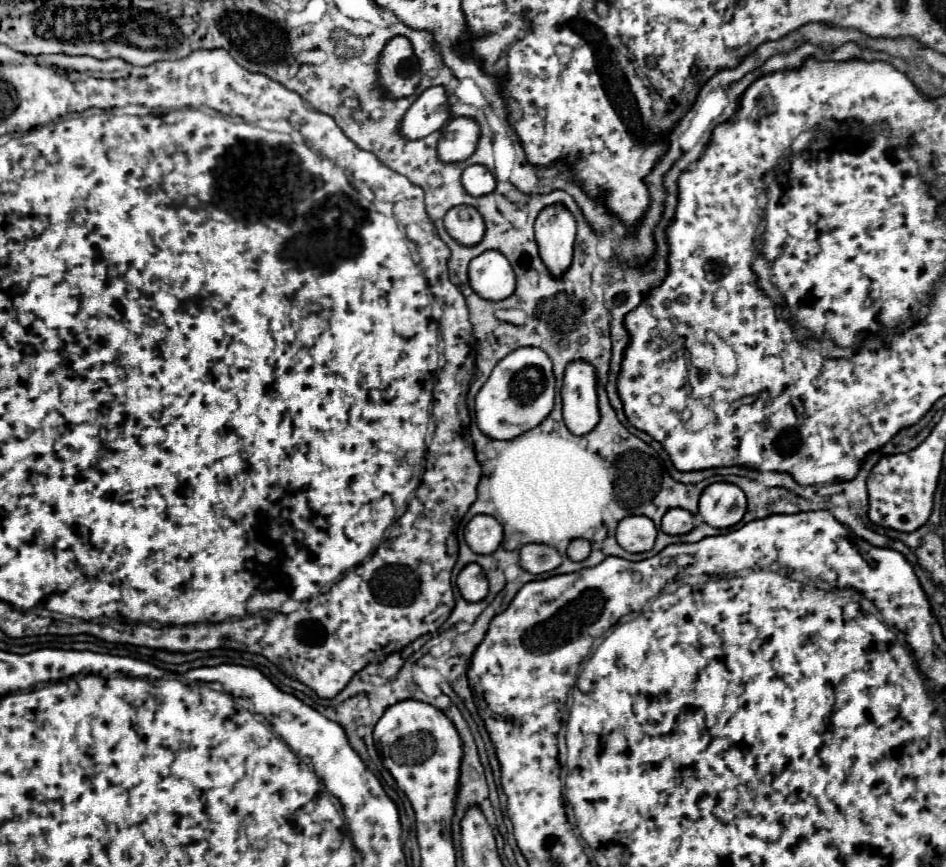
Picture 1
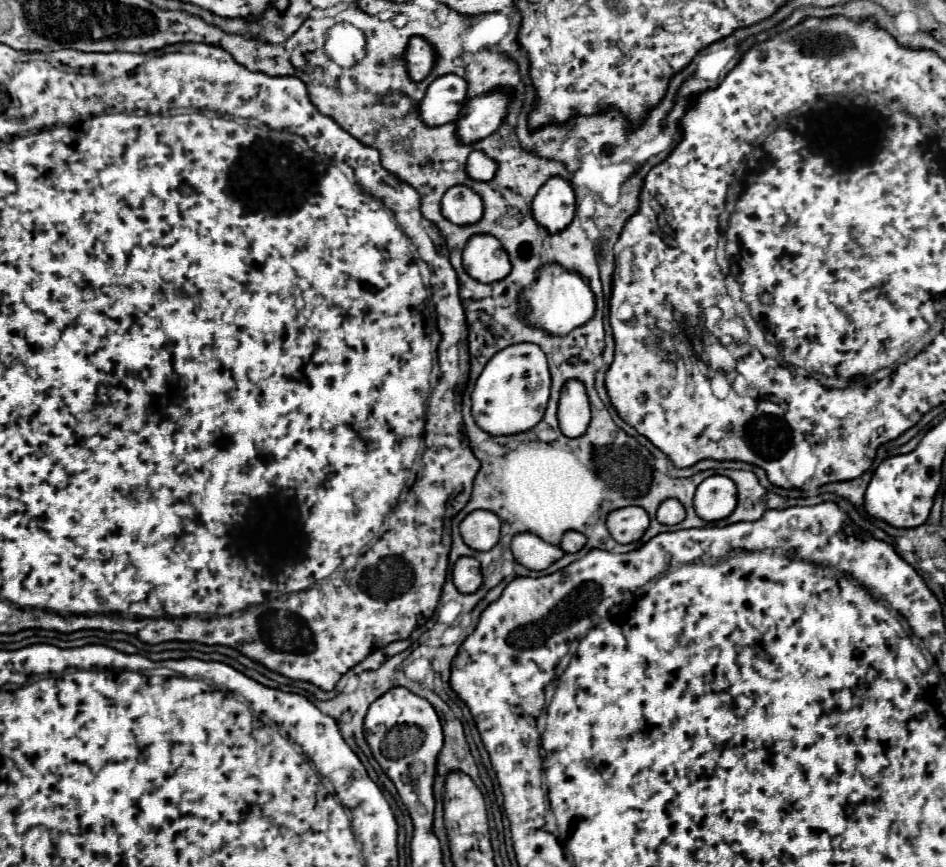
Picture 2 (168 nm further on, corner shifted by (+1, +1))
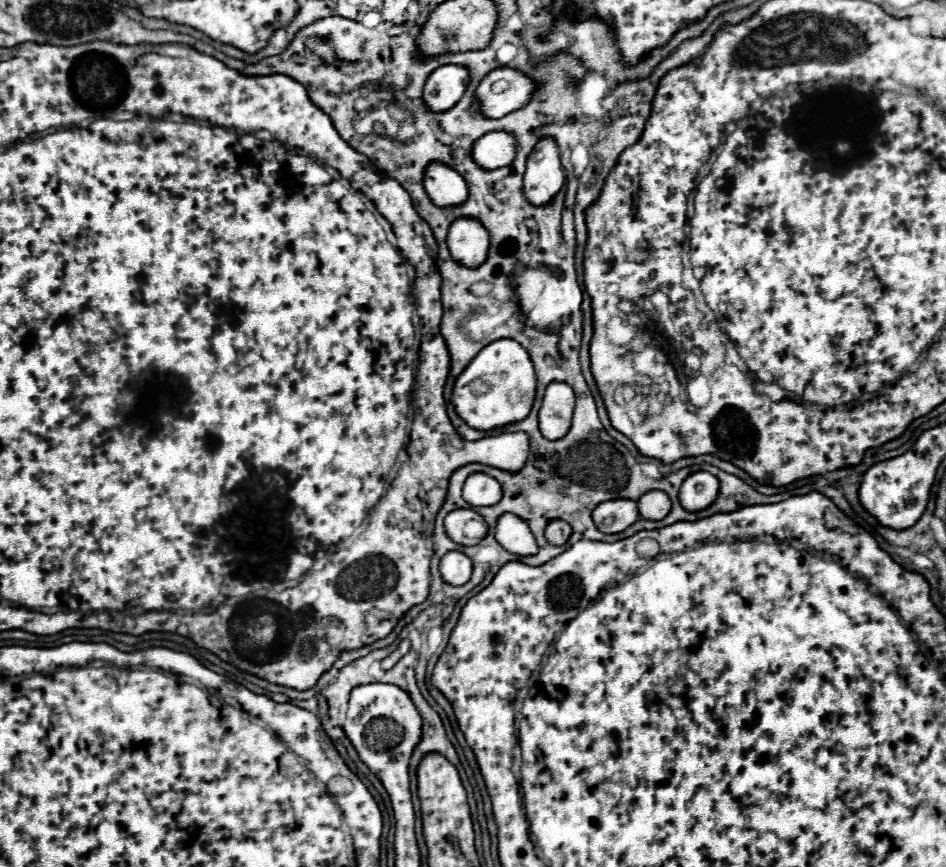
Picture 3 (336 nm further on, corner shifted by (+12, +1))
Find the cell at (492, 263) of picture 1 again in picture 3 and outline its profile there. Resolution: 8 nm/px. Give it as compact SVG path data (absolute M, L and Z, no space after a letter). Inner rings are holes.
M469 216L453 220L447 232L447 246L455 262L477 268L485 262L489 252L489 232L487 228Z

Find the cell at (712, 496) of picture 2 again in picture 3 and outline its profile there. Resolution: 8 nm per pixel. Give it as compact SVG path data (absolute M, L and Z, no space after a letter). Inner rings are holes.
M699 470L683 480L679 500L685 510L697 512L707 508L717 498L717 492L719 492L719 480L713 474Z

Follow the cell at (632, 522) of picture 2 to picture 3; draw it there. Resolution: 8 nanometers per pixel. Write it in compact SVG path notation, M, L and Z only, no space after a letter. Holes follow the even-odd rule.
M607 500L593 510L593 522L605 534L623 532L637 518L639 518L637 502L633 500Z

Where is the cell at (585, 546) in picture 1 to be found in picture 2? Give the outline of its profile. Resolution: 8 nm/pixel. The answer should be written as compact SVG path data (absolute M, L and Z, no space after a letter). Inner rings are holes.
M566 532L562 542L560 542L560 548L564 552L578 552L578 550L584 548L584 544L586 544L586 536L584 534L580 534L580 532Z

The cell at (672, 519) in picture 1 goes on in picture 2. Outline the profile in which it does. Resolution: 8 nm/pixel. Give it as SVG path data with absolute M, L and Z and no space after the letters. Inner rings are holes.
M674 498L664 500L664 502L660 504L660 508L658 508L658 514L656 514L656 520L658 520L660 524L666 524L666 526L676 526L676 524L680 524L684 518L686 518L686 510L684 510L682 504L680 504L678 500L674 500Z

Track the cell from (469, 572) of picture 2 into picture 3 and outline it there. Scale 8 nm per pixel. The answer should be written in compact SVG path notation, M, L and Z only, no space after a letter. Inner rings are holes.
M451 550L441 558L439 570L447 584L461 586L461 584L469 582L469 578L471 578L471 558L465 556L463 552Z

